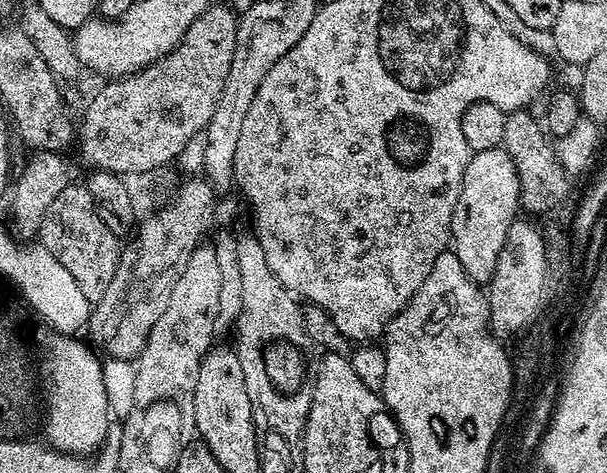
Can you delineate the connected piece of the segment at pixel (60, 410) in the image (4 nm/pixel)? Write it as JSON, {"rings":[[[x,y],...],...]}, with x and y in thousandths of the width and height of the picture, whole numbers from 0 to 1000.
{"rings":[[[89,698],[74,702],[64,719],[71,746],[64,761],[61,753],[61,778],[68,789],[68,854],[77,860],[76,937],[114,964],[148,966],[168,947],[180,911],[176,894],[186,888],[173,841],[170,761],[157,755],[124,710],[105,710]]]}

